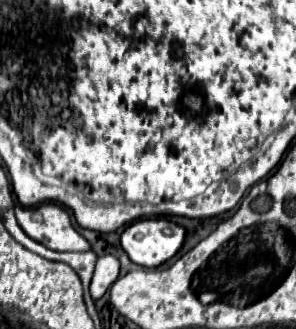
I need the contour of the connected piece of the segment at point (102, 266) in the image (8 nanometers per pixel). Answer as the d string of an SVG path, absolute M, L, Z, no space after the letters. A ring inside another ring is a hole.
M100 255L94 267L94 277L90 283L90 295L92 299L100 299L108 287L118 279L120 273L120 263L114 255Z

